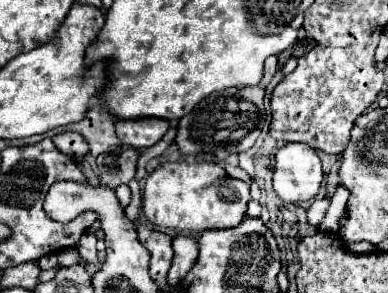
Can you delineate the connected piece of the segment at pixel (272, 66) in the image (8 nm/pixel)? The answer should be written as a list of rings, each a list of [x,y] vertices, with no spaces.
[[[276,55],[268,57],[268,59],[266,59],[266,65],[264,65],[264,77],[262,77],[260,87],[266,87],[278,69],[280,69],[280,67],[278,67],[278,57],[276,57]]]

